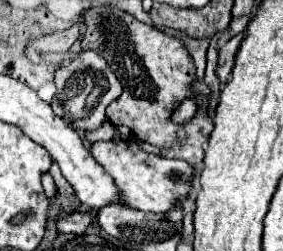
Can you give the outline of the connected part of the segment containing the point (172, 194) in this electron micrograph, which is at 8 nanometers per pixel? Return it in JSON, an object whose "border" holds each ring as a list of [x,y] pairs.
{"border":[[[99,141],[91,147],[93,157],[99,165],[115,179],[121,195],[125,195],[125,203],[139,211],[165,213],[171,211],[177,203],[181,203],[193,189],[193,165],[183,159],[167,159],[161,155],[145,153],[137,143],[129,141]]]}

